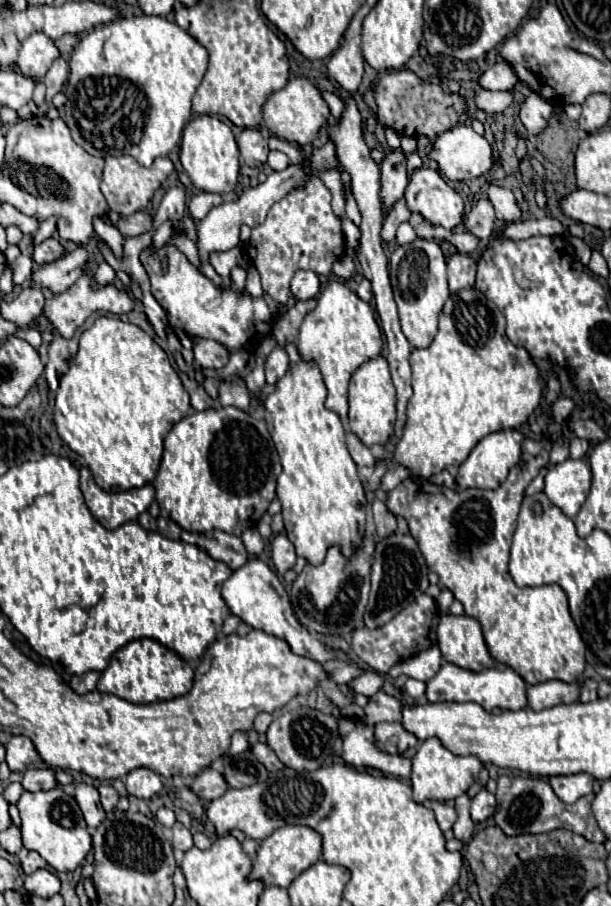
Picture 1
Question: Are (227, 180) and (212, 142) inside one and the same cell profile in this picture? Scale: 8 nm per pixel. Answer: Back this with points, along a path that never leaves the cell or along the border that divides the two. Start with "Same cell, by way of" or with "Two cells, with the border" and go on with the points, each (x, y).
Same cell, by way of (215, 163)

